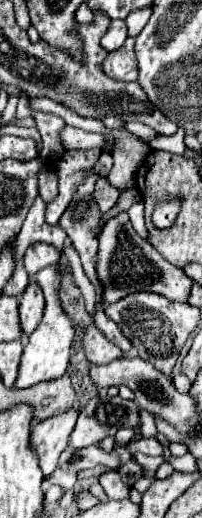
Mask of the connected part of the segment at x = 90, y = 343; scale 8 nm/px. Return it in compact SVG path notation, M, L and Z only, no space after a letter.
M94 325L86 327L82 349L84 349L86 359L96 365L104 365L104 363L110 363L110 361L122 357L122 351L114 343L110 343L102 335L102 331L98 331L98 327L94 327Z

